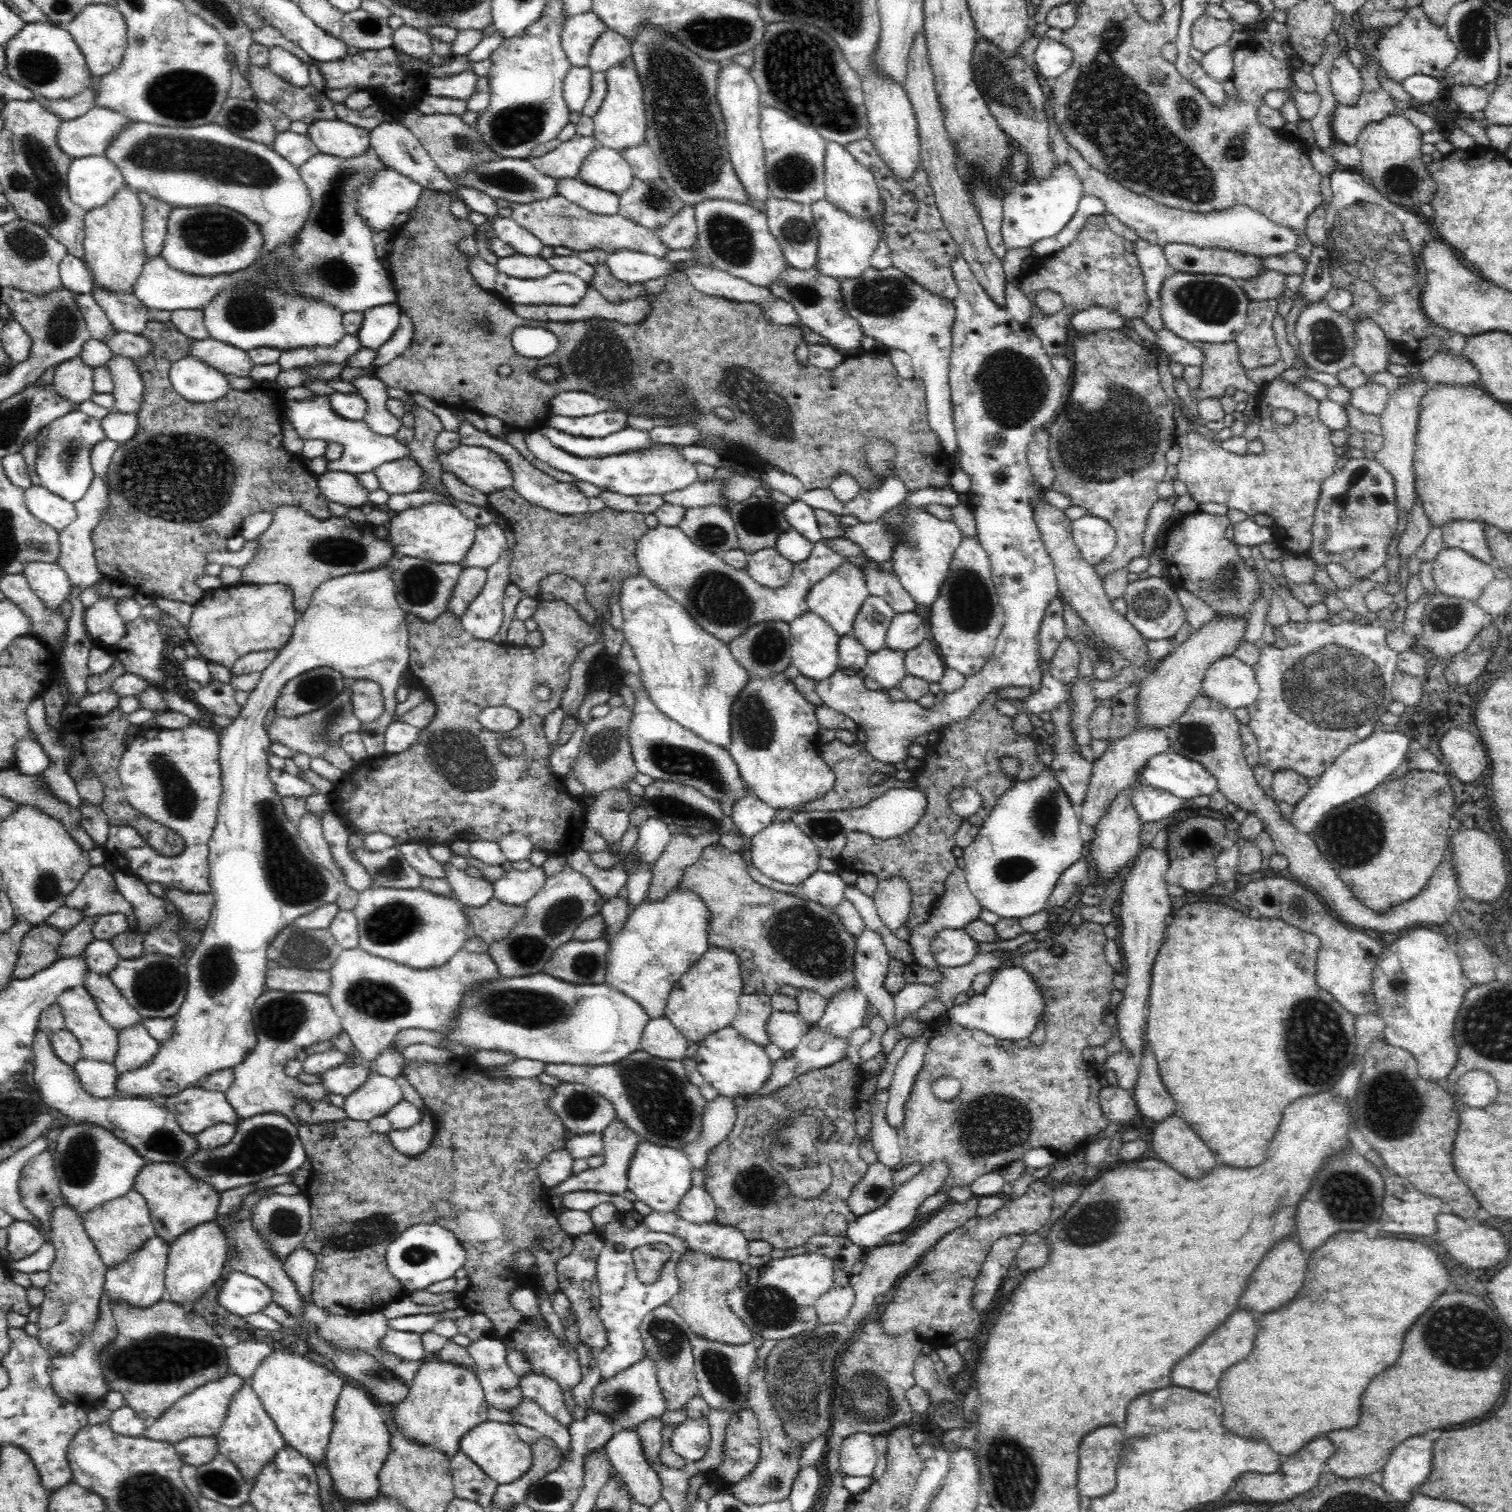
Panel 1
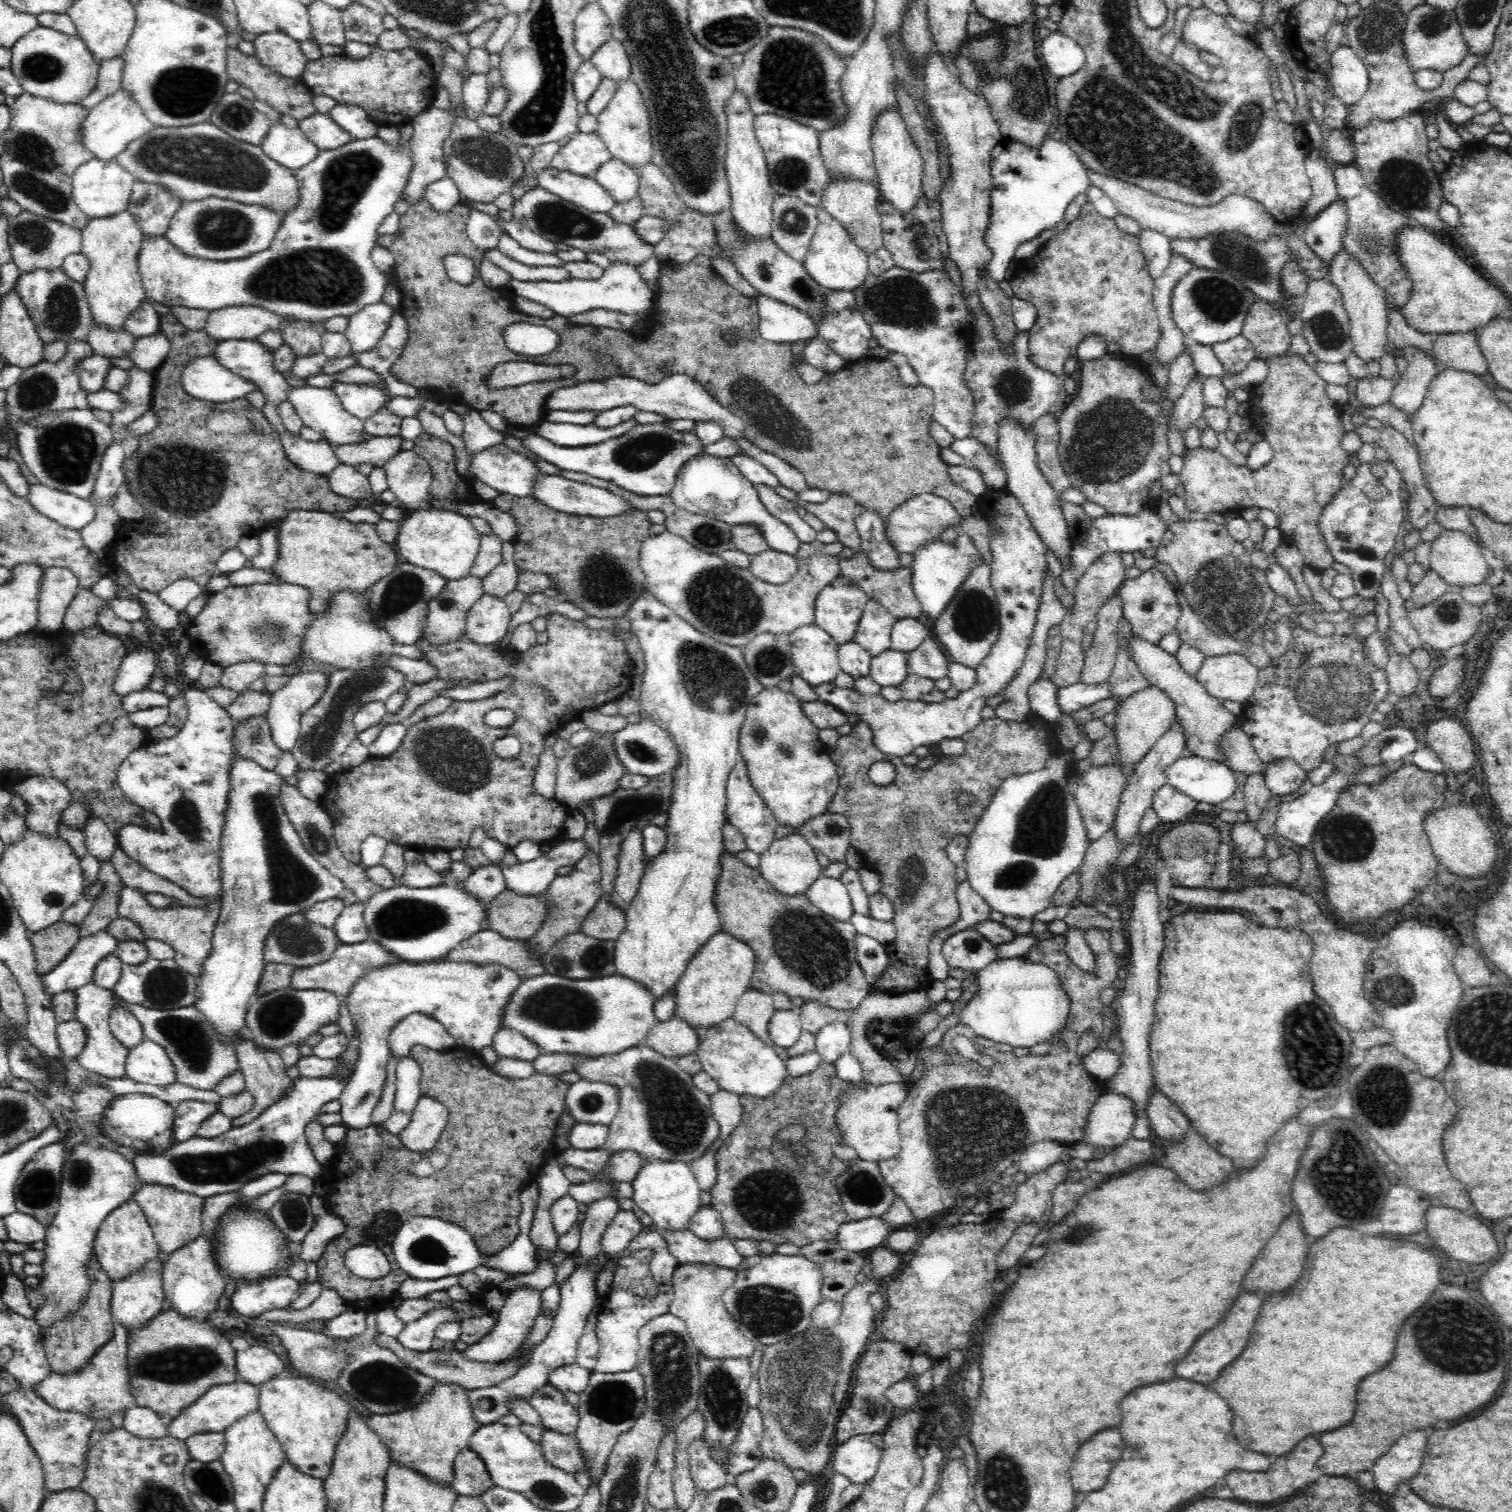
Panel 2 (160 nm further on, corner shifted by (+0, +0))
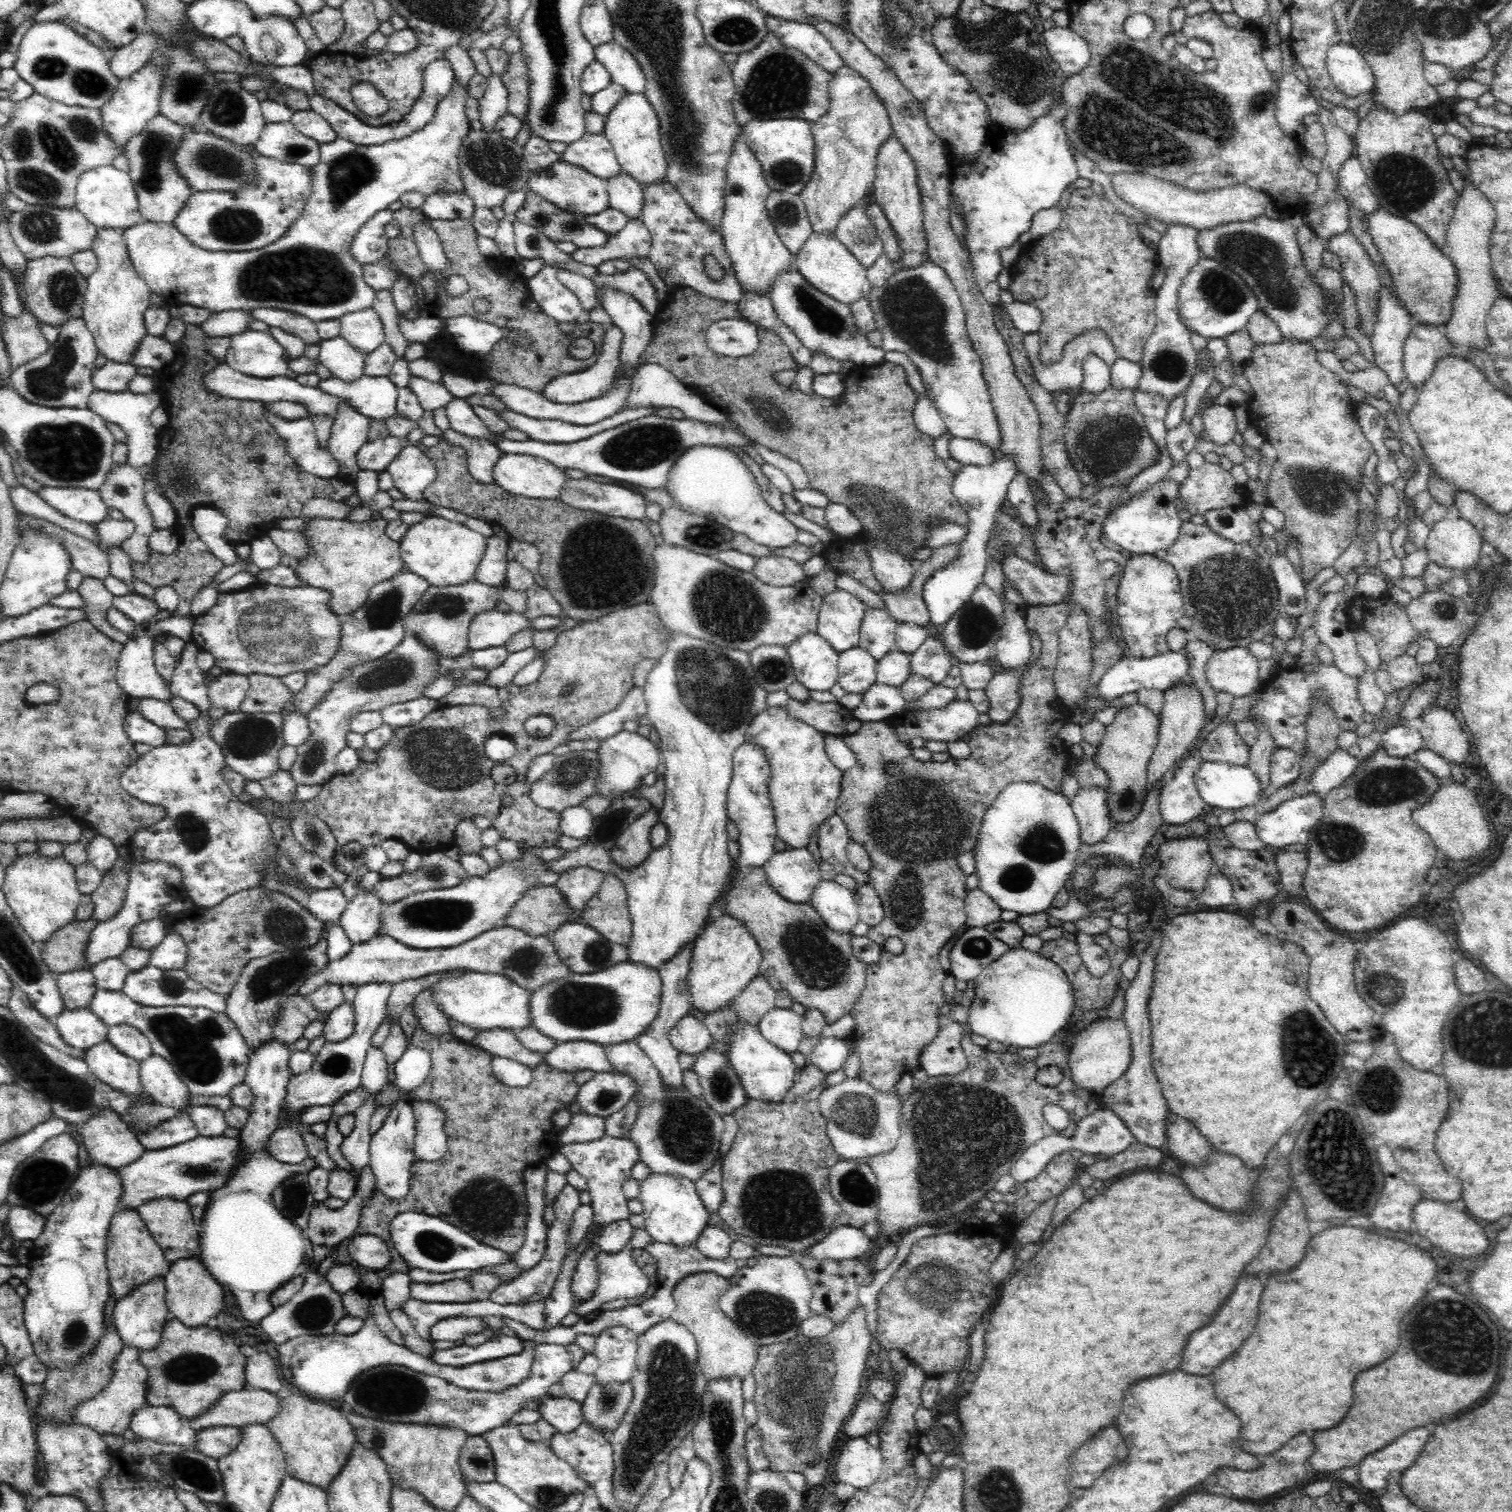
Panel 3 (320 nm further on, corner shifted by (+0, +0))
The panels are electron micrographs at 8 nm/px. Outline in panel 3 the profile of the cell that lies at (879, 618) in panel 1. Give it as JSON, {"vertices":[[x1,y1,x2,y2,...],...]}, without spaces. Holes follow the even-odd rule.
{"vertices":[[877,607,867,608,861,622,859,647,868,651,877,662,894,650,898,625,899,622,889,611]]}

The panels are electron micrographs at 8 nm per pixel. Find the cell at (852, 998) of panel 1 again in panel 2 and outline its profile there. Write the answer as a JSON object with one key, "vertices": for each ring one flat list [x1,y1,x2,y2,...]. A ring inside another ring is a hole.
{"vertices":[[848,1022,827,1023,816,1034,815,1050,824,1063,835,1064,836,1060,846,1054,850,1044]]}

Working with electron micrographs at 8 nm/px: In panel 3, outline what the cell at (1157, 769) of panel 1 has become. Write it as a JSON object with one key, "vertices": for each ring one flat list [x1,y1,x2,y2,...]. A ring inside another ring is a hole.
{"vertices":[[1204,761,1199,769,1195,771,1195,786,1206,805,1224,811,1238,811,1249,806,1256,807,1265,801,1270,792,1262,791,1260,779,1254,774,1253,770,1248,768,1248,765,1236,766,1221,762]]}

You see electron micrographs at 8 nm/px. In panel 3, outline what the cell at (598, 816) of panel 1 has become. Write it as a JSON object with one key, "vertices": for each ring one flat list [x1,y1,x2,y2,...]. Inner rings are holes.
{"vertices":[[606,873,598,892,586,903,579,920,598,930,606,940,624,947,632,934,632,918,622,881]]}

